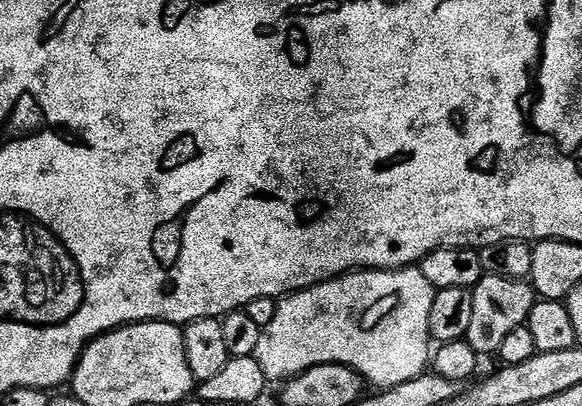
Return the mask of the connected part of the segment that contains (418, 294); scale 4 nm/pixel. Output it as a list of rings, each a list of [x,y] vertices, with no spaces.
[[[408,266],[405,268],[393,268],[390,270],[356,270],[335,277],[334,280],[325,280],[322,284],[314,284],[312,288],[303,288],[299,292],[292,292],[280,299],[277,303],[277,314],[273,314],[273,322],[263,328],[261,342],[257,342],[255,361],[265,370],[268,381],[286,382],[292,376],[300,376],[305,370],[309,370],[318,364],[344,364],[349,366],[357,375],[363,377],[368,385],[376,384],[376,389],[392,388],[401,382],[409,382],[409,378],[417,378],[422,372],[428,371],[433,360],[433,341],[429,330],[429,310],[433,310],[433,298],[436,288],[431,285],[429,278],[425,278],[422,267]]]

